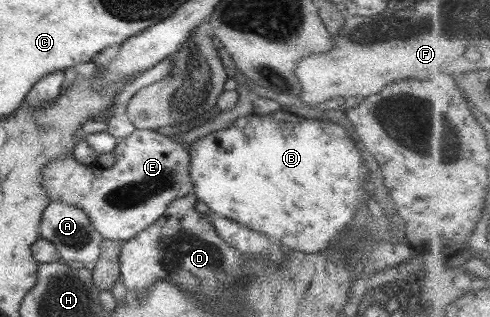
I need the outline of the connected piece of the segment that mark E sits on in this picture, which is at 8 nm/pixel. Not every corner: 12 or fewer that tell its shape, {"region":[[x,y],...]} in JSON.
{"region":[[150,129],[97,168],[41,169],[49,198],[125,242],[193,193],[189,153]]}

